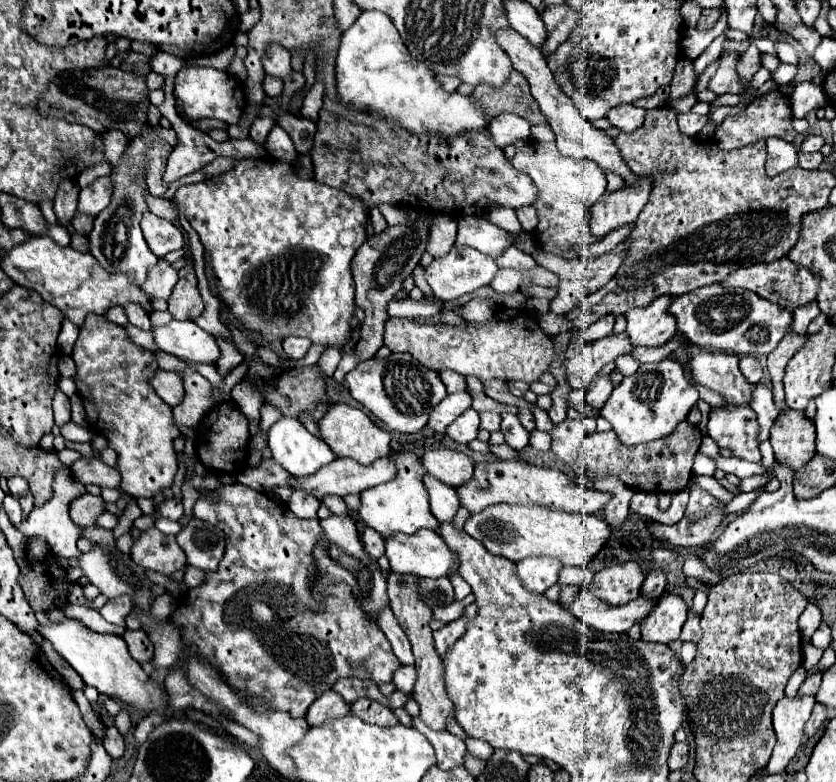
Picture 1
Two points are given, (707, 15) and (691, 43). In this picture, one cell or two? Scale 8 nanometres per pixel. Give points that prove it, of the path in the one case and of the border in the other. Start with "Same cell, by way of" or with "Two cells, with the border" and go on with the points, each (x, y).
Two cells, with the border (697, 28), (700, 31), (707, 31), (708, 29), (712, 29), (719, 20), (720, 16), (722, 16), (722, 12), (724, 10)

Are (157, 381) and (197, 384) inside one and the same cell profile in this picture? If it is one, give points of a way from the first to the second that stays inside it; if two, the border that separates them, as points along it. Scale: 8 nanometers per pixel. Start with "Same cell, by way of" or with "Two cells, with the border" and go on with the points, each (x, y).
Two cells, with the border (159, 369), (175, 372), (182, 378), (185, 398), (178, 407), (172, 408)

